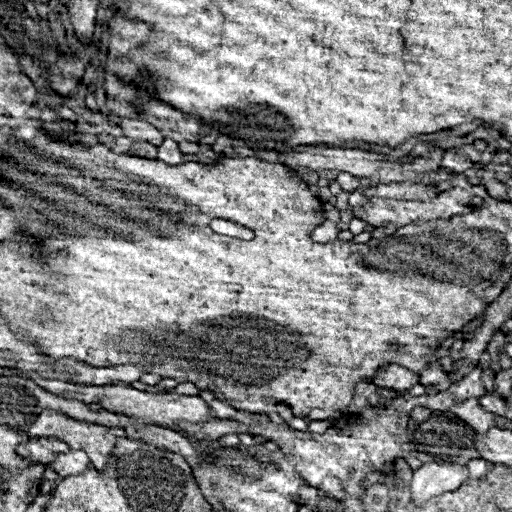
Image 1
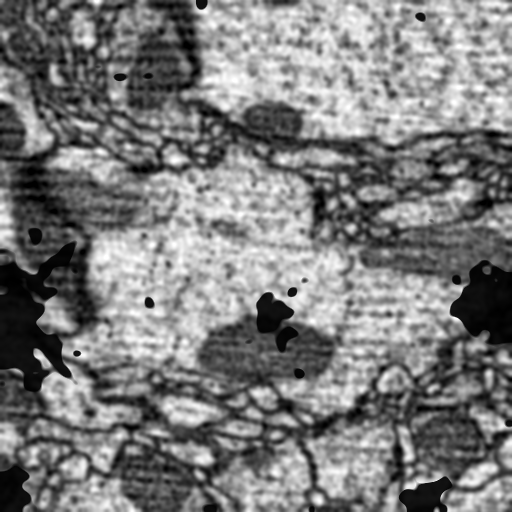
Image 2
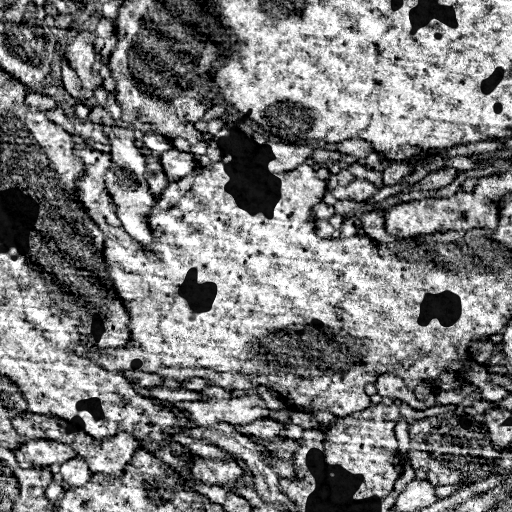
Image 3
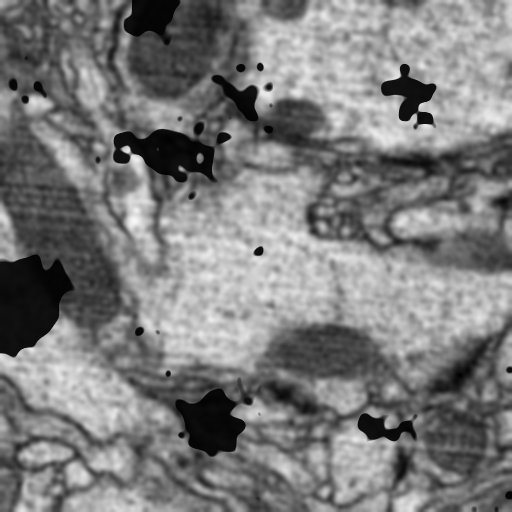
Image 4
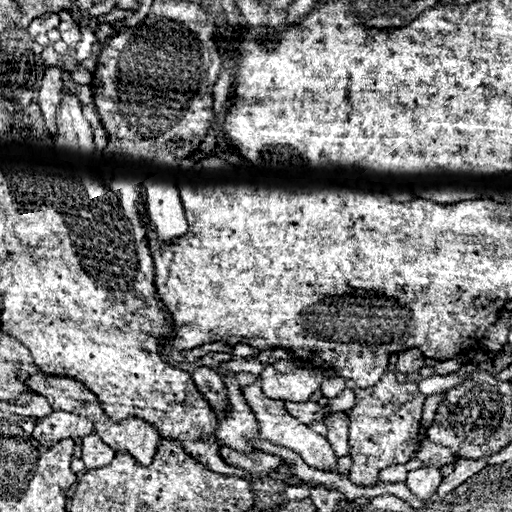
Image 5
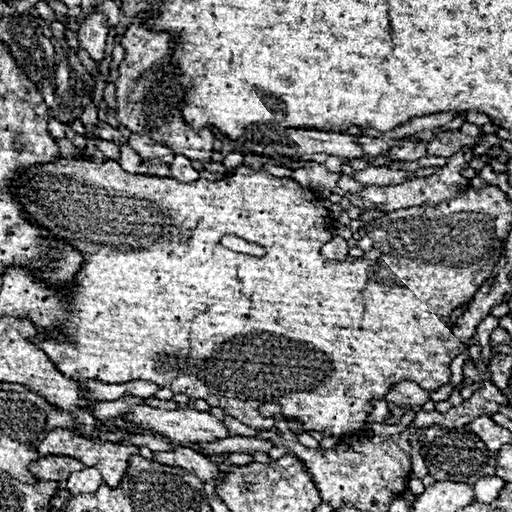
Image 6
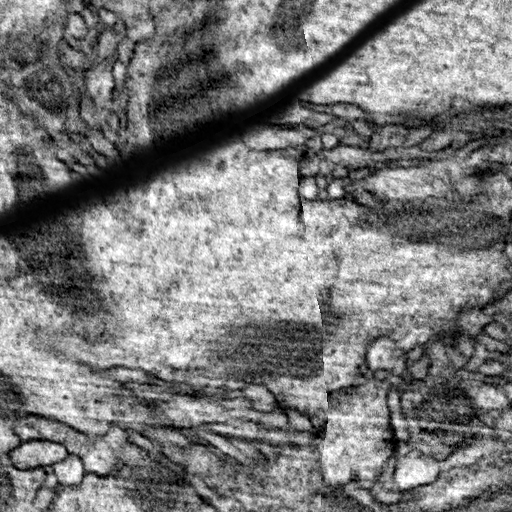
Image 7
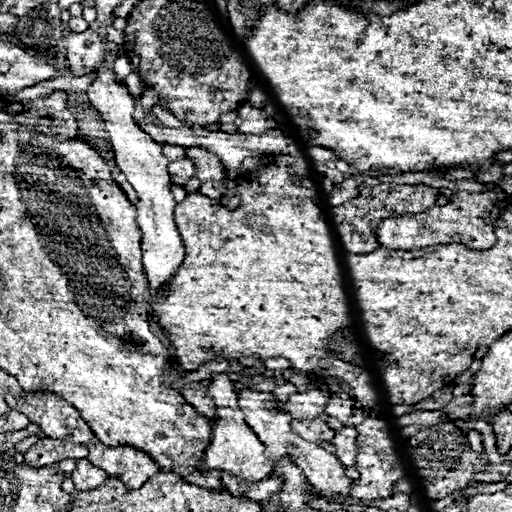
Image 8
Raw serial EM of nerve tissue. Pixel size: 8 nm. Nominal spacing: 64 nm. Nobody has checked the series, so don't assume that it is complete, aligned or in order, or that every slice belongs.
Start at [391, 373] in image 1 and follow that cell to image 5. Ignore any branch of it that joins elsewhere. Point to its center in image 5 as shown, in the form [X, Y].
[412, 360]

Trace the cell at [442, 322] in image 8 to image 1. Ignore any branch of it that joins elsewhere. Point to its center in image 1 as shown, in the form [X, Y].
[143, 282]

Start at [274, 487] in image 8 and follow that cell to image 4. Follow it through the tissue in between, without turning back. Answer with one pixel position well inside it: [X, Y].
[212, 476]

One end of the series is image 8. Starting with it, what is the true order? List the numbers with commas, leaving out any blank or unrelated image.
8, 5, 4, 3, 7, 2, 6, 1

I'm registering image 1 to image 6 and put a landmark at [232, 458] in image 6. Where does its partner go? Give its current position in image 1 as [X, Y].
[221, 441]

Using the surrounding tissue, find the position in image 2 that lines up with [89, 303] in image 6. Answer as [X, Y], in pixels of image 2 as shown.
[78, 286]

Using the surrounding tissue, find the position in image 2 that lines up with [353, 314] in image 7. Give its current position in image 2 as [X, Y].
[363, 344]

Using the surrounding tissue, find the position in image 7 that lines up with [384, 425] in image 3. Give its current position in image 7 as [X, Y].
[377, 400]

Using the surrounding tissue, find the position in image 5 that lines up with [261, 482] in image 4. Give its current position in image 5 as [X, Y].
[278, 458]

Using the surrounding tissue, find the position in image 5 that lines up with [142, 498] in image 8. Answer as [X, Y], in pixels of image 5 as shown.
[149, 480]

